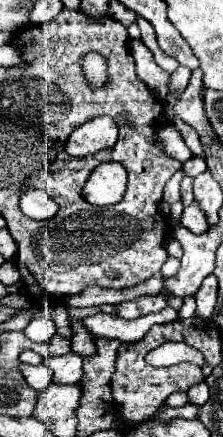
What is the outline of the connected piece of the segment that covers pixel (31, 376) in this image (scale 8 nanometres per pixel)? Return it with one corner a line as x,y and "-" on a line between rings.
20,363
18,369
20,369
20,373
24,375
26,383
32,385
36,391
44,391
44,389
52,383
52,371
46,367
46,363
40,363
40,365
36,365
36,367

